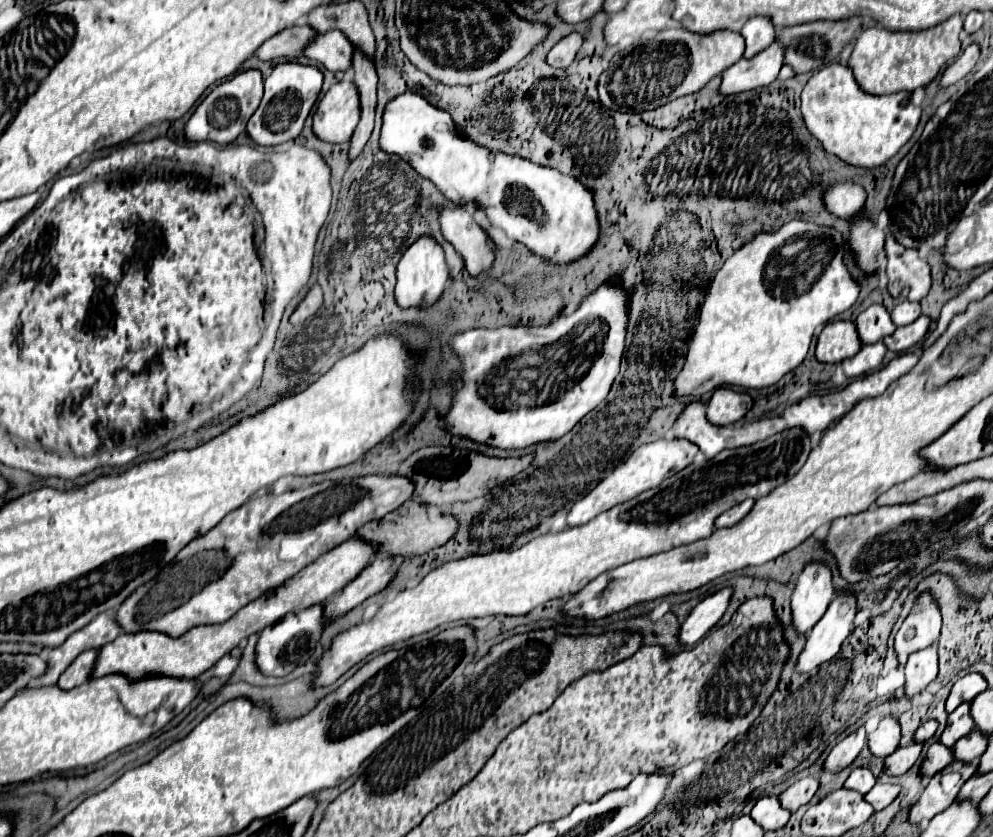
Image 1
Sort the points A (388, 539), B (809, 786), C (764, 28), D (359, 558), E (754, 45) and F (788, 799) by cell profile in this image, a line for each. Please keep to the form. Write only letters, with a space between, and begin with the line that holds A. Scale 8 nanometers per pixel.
A
B F
C E
D

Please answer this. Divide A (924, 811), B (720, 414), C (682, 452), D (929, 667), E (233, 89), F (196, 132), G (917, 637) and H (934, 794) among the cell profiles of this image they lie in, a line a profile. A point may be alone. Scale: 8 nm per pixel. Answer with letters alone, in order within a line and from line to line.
A H
B
C
D
E F
G

